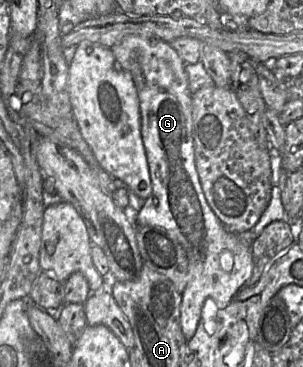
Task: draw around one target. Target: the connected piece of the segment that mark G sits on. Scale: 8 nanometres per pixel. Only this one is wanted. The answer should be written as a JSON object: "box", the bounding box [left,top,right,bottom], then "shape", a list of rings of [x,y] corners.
{"box":[110,35,256,341],"shape":[[[130,35],[110,49],[121,68],[130,72],[133,77],[139,98],[141,136],[152,181],[152,194],[136,214],[135,225],[160,227],[166,230],[187,255],[187,285],[182,293],[180,324],[185,339],[189,341],[197,330],[205,300],[212,298],[218,309],[224,309],[252,277],[254,262],[251,243],[256,236],[252,234],[252,229],[245,233],[228,231],[206,200],[196,168],[192,93],[185,71],[186,63],[169,43],[159,38]]]}

